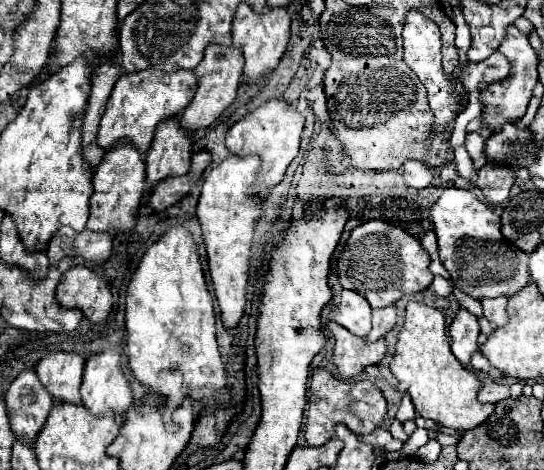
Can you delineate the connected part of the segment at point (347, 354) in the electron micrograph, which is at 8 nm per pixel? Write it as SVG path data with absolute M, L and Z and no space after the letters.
M328 323L328 331L334 335L334 365L342 379L350 379L362 373L364 367L376 365L386 355L384 337L366 345L362 337L352 335L338 323Z

